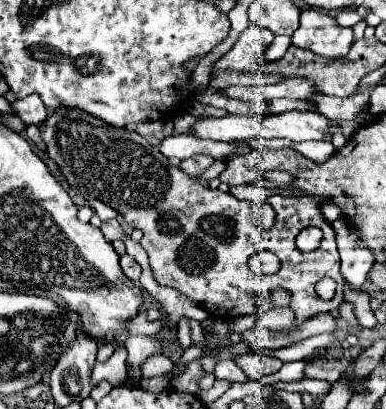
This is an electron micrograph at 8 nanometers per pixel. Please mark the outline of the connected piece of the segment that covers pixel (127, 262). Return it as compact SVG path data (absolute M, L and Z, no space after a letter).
M123 255L121 257L121 269L123 269L123 273L129 277L129 279L133 279L133 281L139 281L139 275L141 275L141 267L139 267L139 263L131 257L131 255Z

